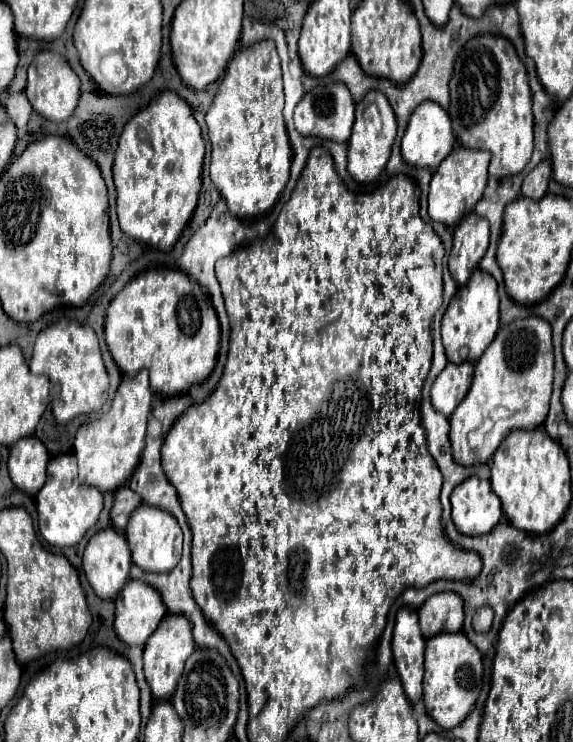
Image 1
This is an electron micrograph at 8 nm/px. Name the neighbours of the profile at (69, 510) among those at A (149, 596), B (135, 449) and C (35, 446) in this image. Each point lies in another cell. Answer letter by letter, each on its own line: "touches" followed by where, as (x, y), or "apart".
A: apart
B: touches (79, 477)
C: touches (46, 477)

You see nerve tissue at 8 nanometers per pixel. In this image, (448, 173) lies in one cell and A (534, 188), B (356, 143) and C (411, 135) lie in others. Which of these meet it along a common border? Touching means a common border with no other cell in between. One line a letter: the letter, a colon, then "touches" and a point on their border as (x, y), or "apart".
A: apart
B: apart
C: touches (442, 160)

